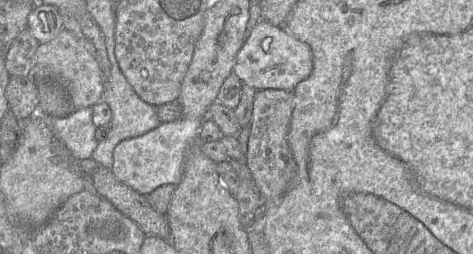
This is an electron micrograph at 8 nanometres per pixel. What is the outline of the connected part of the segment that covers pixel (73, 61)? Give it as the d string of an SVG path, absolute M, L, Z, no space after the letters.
M63 29L52 41L38 46L35 66L27 77L35 82L38 79L56 79L66 88L75 109L92 107L102 100L104 77L92 44L86 38L77 38L66 29Z

